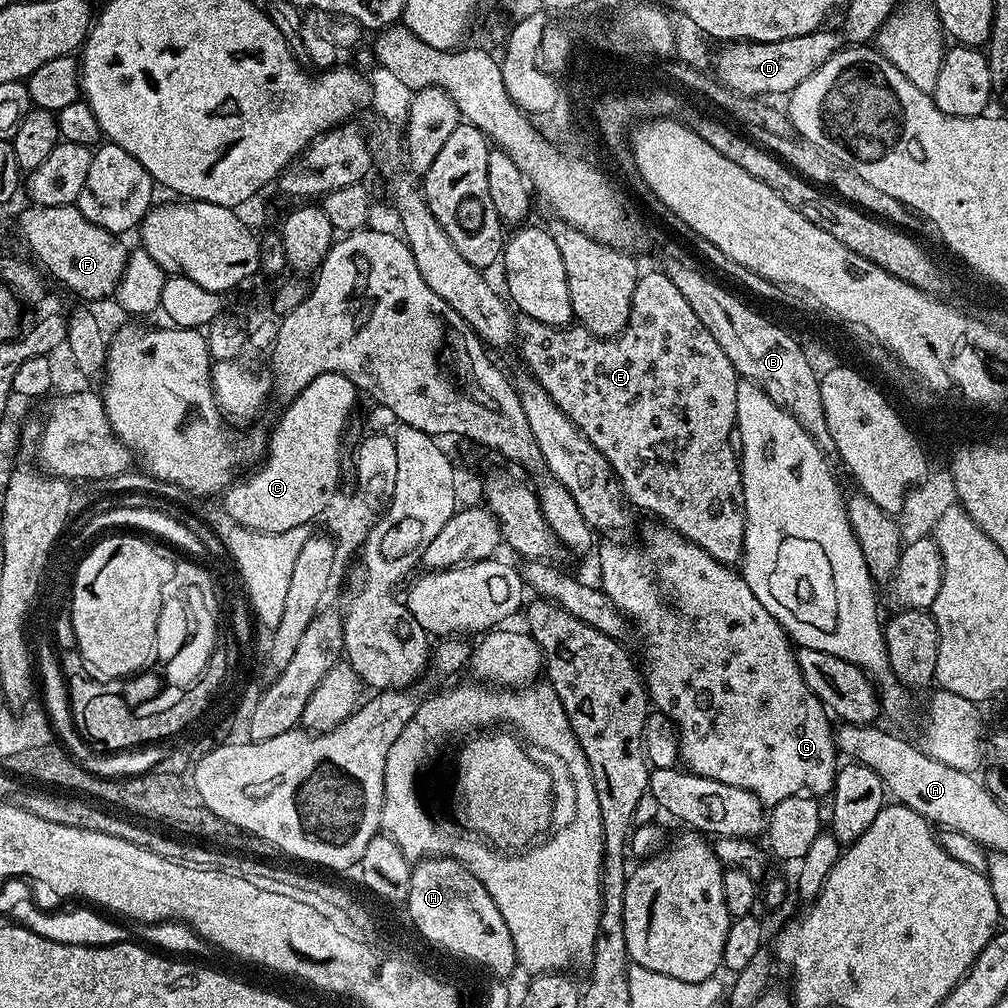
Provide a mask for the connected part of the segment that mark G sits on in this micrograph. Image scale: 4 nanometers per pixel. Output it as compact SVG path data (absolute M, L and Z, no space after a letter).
M659 522L653 523L653 528L648 528L640 536L640 548L627 548L624 542L604 542L600 548L600 580L599 587L604 589L604 593L610 598L610 602L629 621L636 623L636 628L640 631L640 636L648 645L644 648L644 664L642 660L642 679L645 688L648 690L648 699L654 705L655 711L672 721L677 733L680 746L679 759L682 764L689 768L692 776L702 778L714 778L714 782L726 782L726 786L738 786L750 794L754 794L760 799L760 803L771 806L782 802L791 796L807 794L813 798L827 797L831 793L838 763L838 749L834 735L834 724L830 719L830 713L818 697L806 686L806 682L800 673L800 667L796 661L797 649L793 641L784 638L780 644L780 652L772 648L768 652L768 639L771 636L785 635L782 625L780 625L754 598L750 586L745 582L743 575L735 567L718 562L702 546L690 542L686 537L679 536L673 528L669 528Z

